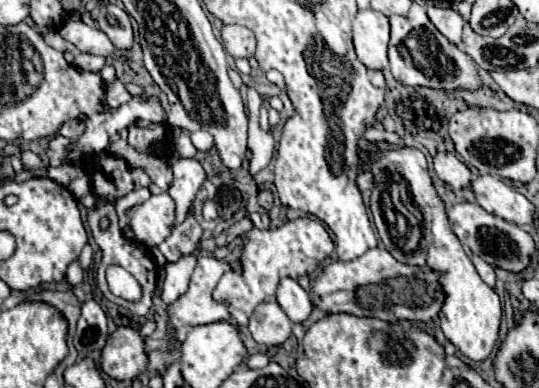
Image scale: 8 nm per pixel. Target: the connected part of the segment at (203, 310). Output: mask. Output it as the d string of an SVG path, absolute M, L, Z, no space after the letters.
M198 254L198 264L196 264L196 270L190 278L190 288L186 294L182 294L178 300L174 300L172 304L166 306L166 314L168 314L168 328L172 328L174 332L178 332L180 328L184 326L204 326L204 324L214 324L214 322L228 322L232 326L238 328L240 334L248 334L248 328L246 326L240 326L234 322L230 310L228 310L228 302L226 300L214 300L212 298L212 292L216 288L216 284L220 282L222 274L230 272L230 270L238 270L240 268L240 260L232 260L232 262L226 262L226 260L220 260L220 258L214 258L214 256L204 256L204 254Z

